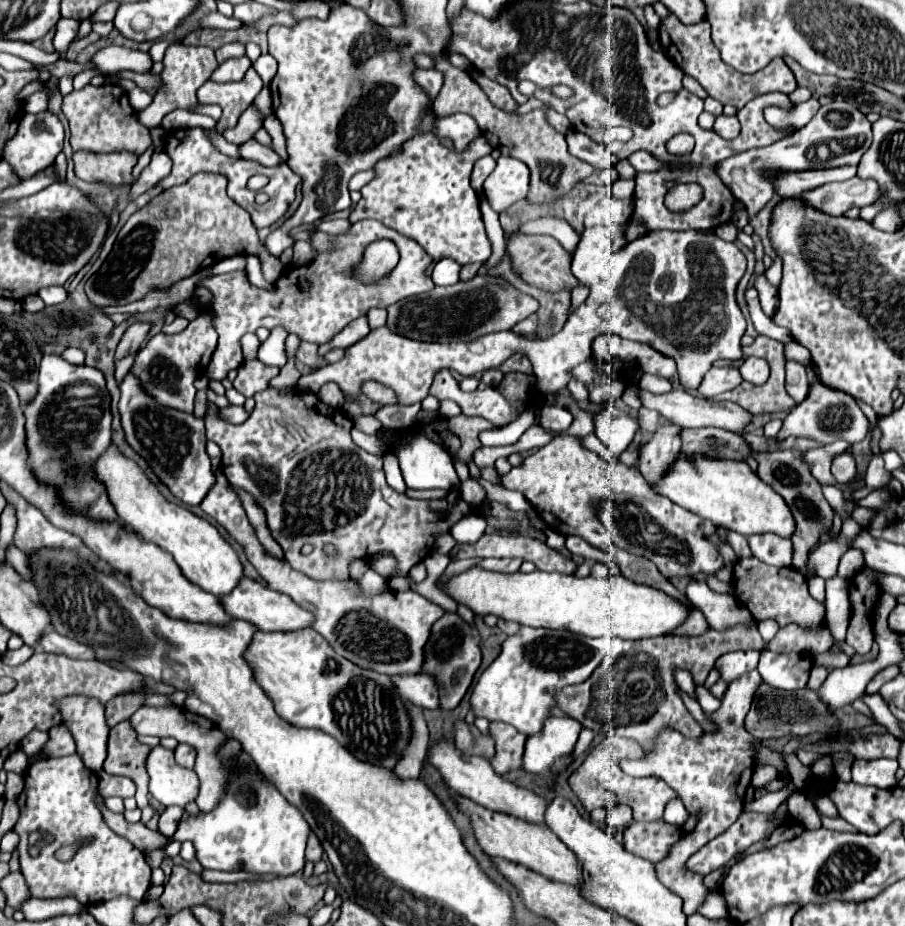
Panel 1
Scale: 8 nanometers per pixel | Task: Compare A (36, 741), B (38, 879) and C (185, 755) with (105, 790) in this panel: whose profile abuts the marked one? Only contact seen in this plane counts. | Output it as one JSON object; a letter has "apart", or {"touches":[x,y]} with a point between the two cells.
{"A":"apart","B":{"touches":[98,784]},"C":"apart"}

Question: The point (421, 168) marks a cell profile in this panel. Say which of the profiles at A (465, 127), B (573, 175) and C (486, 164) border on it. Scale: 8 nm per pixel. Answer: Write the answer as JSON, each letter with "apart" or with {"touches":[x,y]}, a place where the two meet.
{"A":{"touches":[467,145]},"B":{"touches":[488,139]},"C":{"touches":[472,170]}}

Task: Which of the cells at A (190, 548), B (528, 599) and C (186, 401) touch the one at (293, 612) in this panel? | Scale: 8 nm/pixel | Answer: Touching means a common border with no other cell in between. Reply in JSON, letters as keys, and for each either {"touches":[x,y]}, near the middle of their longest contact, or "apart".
{"A":{"touches":[233,590]},"B":"apart","C":"apart"}

